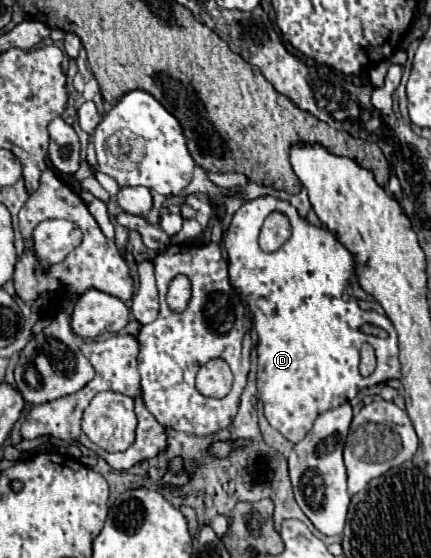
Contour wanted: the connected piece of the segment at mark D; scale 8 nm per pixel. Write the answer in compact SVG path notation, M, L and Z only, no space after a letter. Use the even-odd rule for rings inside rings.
M267 195L241 205L233 215L223 247L227 251L229 281L247 301L259 335L257 389L265 405L265 417L285 439L299 443L319 413L351 401L359 389L401 379L395 327L385 315L359 309L351 291L353 255L333 233L309 225L291 203ZM271 211L281 211L291 221L291 237L277 251L263 253L257 237ZM363 323L383 327L387 339L361 333ZM363 343L371 343L377 353L377 369L369 377L359 373L359 347Z

